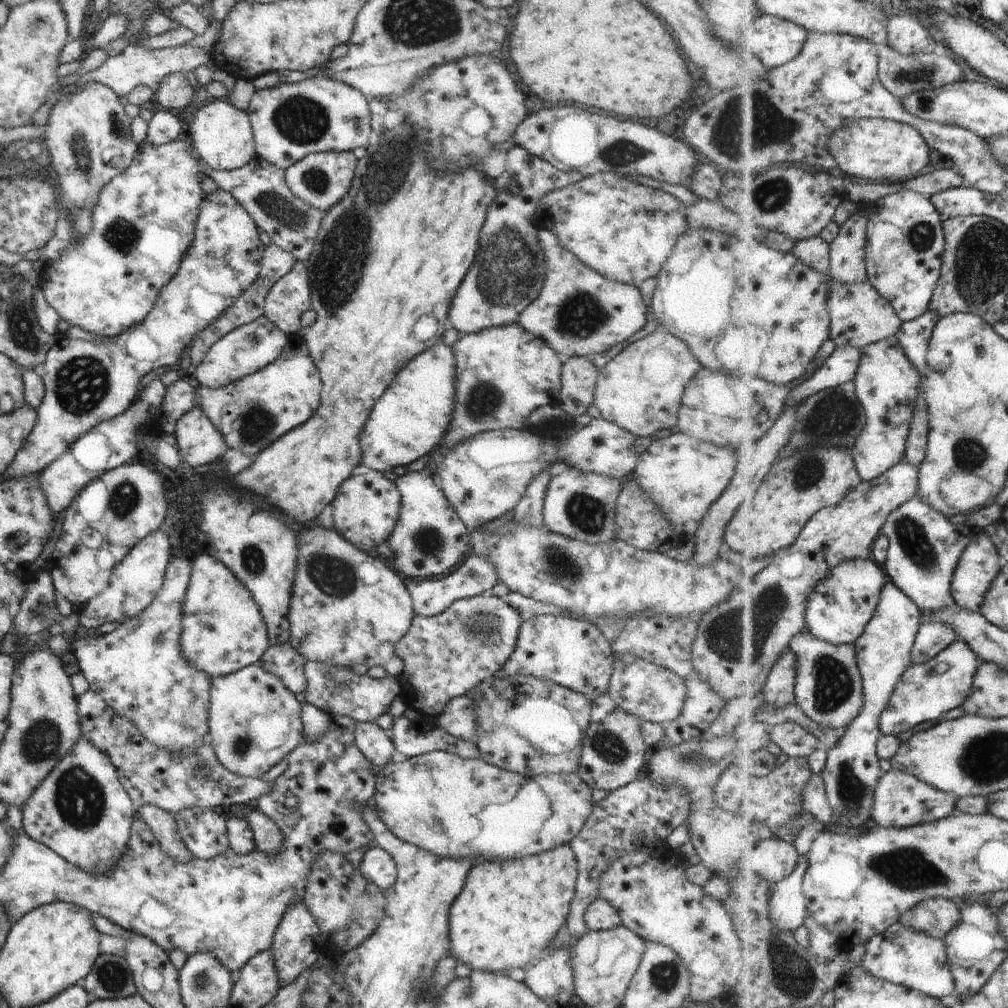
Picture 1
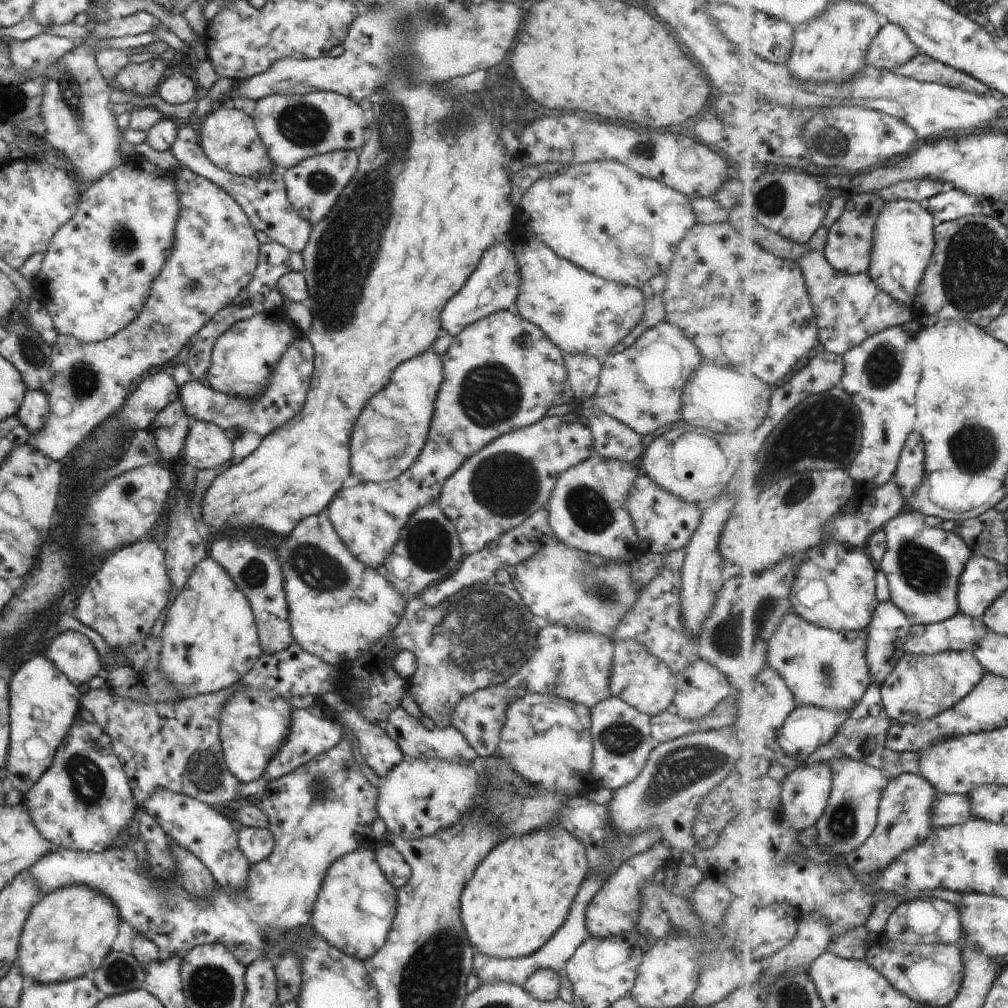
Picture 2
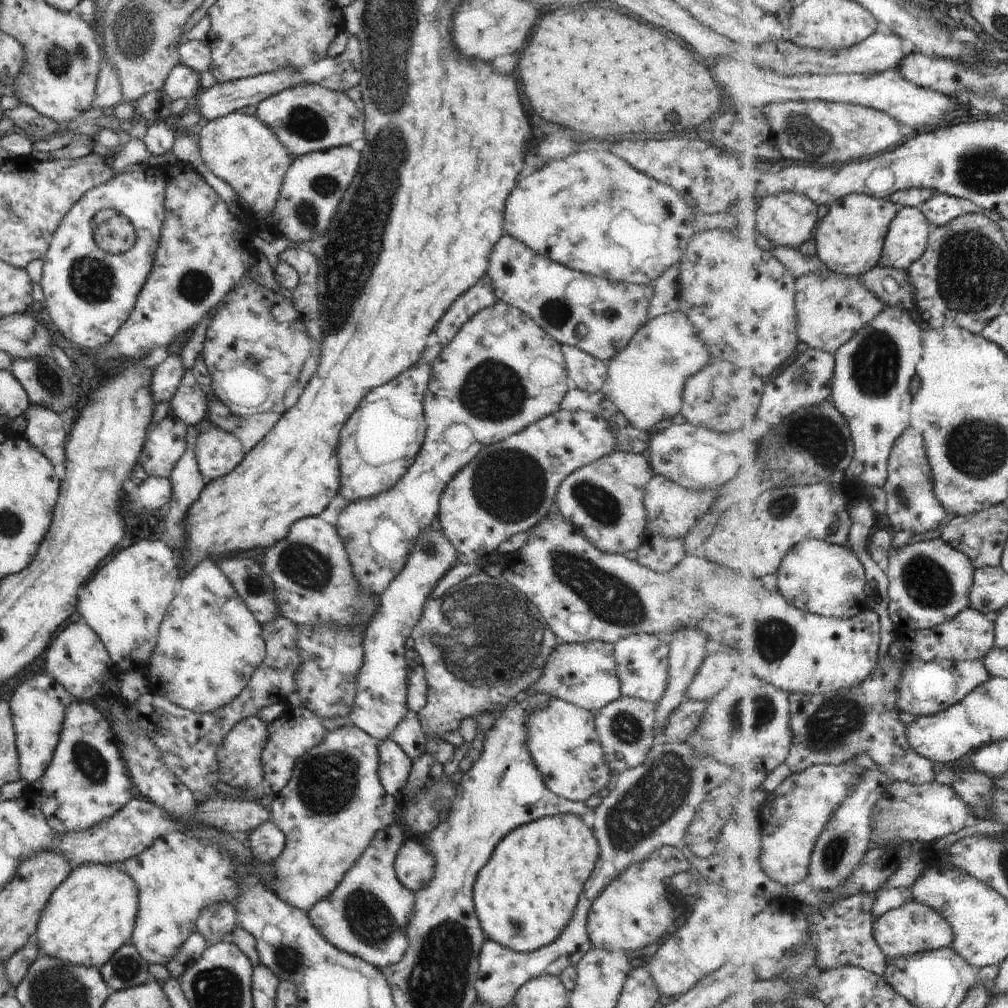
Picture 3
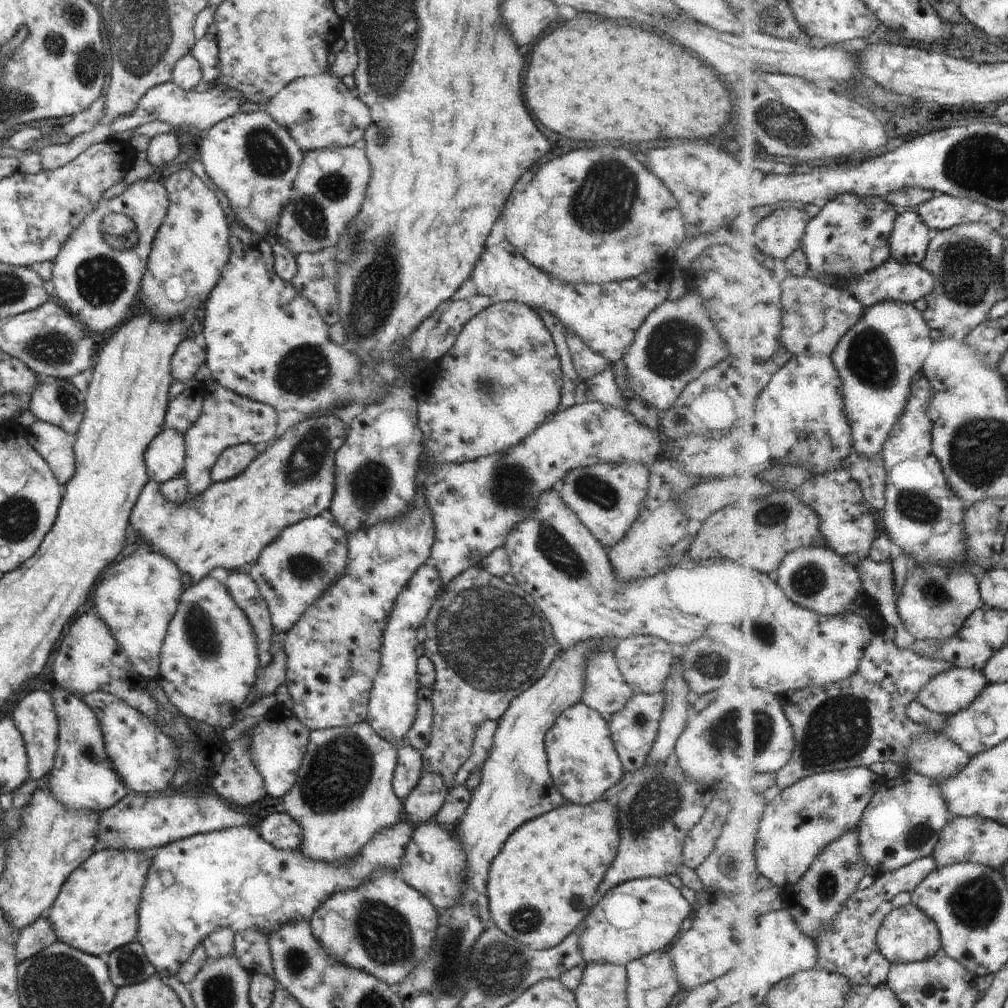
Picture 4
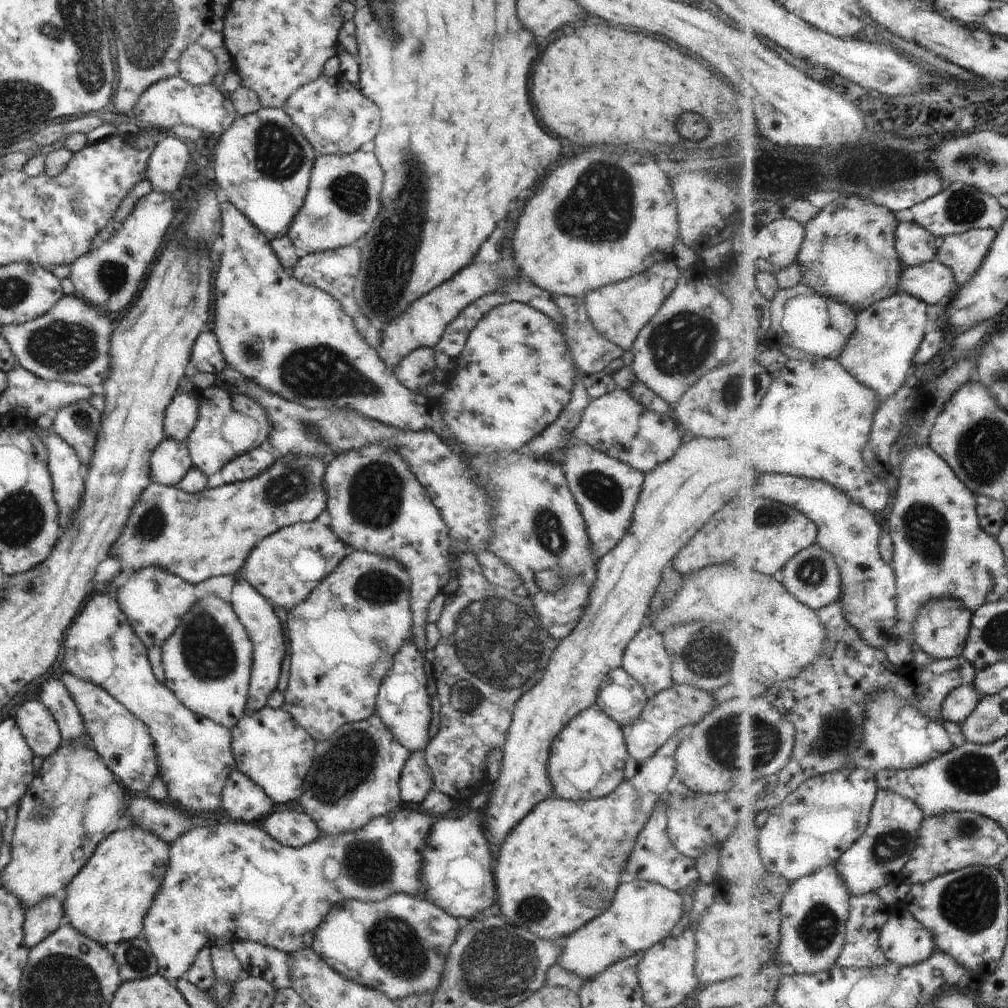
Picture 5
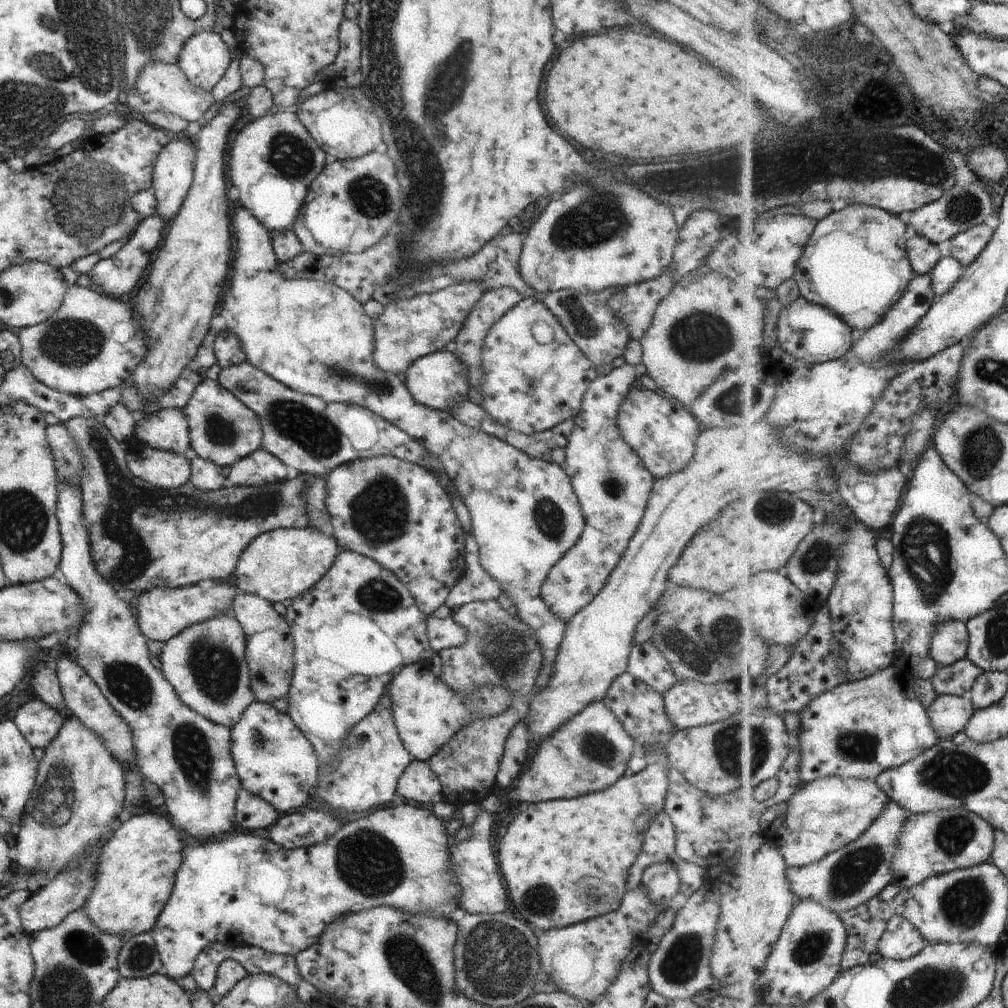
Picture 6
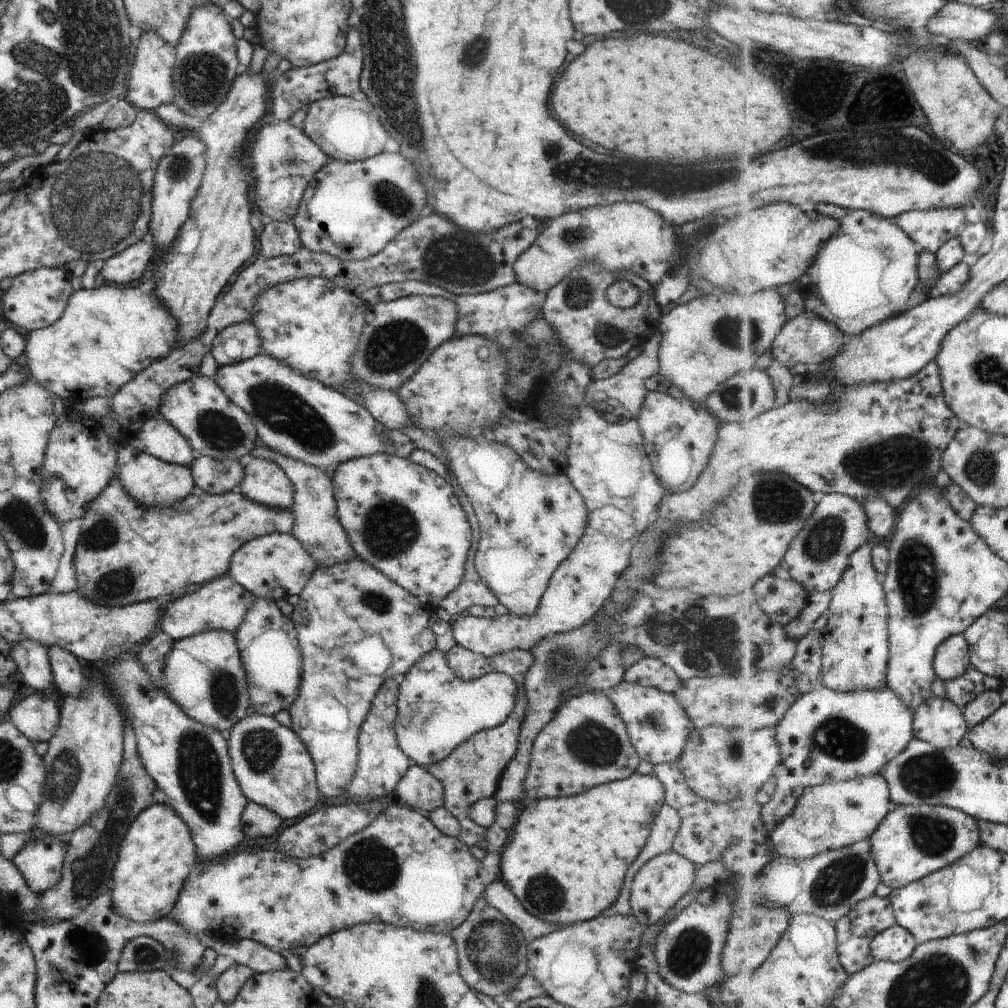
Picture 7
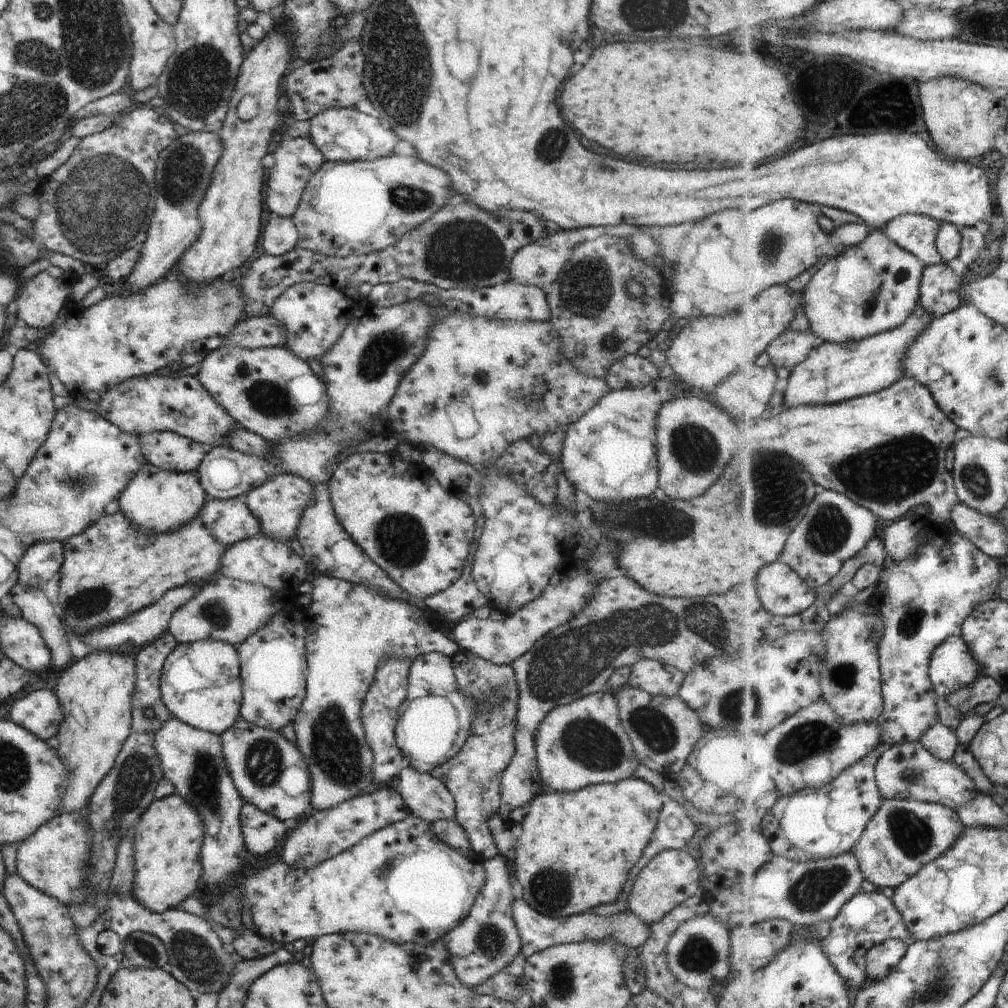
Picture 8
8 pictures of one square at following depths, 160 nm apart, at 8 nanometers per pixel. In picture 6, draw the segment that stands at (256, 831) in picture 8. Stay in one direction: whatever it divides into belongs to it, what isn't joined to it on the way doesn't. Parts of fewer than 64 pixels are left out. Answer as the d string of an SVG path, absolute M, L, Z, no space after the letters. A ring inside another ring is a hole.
M241 787L236 799L235 819L241 830L262 830L273 826L280 813L259 796Z

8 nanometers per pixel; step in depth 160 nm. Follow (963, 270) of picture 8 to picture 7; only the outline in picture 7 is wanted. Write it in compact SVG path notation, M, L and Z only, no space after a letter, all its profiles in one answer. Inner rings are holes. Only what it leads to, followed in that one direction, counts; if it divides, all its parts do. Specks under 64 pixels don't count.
M966 209L908 211L899 216L898 226L917 244L920 253L937 252L966 227Z

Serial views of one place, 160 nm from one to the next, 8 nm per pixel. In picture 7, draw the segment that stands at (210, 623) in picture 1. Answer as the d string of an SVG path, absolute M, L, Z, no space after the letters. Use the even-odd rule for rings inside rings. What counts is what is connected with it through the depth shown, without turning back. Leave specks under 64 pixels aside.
M206 631L176 641L165 657L163 667L164 692L192 720L227 732L250 714L249 690L237 640L225 631Z

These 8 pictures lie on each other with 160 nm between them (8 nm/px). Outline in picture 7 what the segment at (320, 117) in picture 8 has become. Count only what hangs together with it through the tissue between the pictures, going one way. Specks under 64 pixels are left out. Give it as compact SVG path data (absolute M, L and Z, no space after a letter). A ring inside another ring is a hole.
M336 95L310 104L308 112L302 130L322 152L333 159L355 163L384 152L384 144L389 136L369 101Z

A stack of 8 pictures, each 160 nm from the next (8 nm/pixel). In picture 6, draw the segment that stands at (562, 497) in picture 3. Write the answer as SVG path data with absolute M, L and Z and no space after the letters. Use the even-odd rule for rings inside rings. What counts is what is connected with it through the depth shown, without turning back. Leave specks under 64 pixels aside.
M626 362L608 375L597 375L584 393L580 414L573 418L574 428L565 446L566 460L562 467L570 477L584 516L605 514L609 518L609 532L602 536L578 538L542 583L542 600L566 624L605 587L642 520L652 492L653 476L636 452L625 443L617 427L621 404L628 391L638 385L636 380L642 374L646 375L641 364Z

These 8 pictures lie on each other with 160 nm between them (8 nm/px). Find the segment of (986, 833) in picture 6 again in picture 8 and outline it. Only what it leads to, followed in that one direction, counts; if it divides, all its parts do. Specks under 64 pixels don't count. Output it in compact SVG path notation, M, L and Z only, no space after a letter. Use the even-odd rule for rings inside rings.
M886 799L854 852L867 880L880 890L891 893L917 875L922 866L946 854L959 841L965 826L960 813L948 805L912 799Z

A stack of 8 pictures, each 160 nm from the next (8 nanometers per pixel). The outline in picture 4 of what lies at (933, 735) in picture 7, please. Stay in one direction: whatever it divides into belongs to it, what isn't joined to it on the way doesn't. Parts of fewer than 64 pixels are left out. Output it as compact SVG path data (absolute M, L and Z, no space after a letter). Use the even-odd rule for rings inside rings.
M956 667L938 675L919 695L918 702L934 712L958 715L970 708L989 684L984 671Z

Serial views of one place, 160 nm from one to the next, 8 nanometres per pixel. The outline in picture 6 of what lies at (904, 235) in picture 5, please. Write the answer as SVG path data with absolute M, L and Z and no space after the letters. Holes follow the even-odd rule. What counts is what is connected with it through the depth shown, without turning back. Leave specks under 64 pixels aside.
M920 234L909 240L908 252L910 253L914 270L922 275L932 274L943 259L940 246Z

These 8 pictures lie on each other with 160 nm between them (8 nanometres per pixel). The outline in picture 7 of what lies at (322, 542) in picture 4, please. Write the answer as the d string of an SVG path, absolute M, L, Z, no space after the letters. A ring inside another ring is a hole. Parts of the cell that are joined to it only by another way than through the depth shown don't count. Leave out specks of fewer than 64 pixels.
M272 533L245 542L230 557L226 574L255 597L287 600L293 594L300 594L316 570L315 560L299 540L291 534Z

